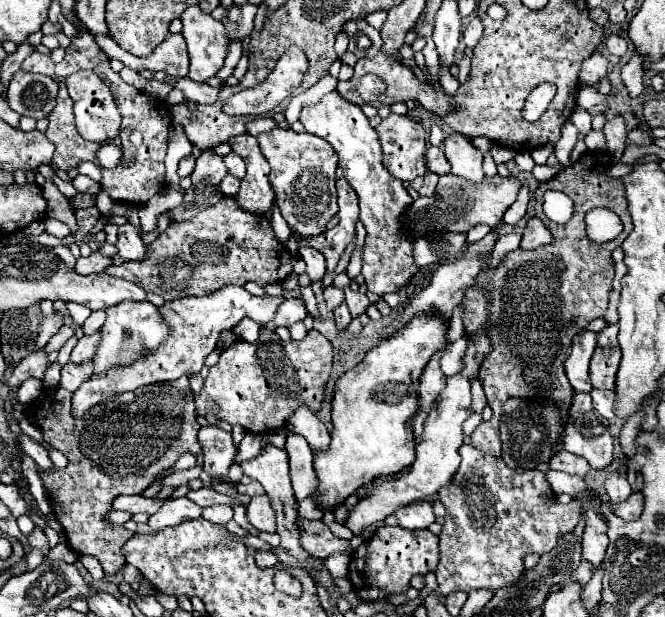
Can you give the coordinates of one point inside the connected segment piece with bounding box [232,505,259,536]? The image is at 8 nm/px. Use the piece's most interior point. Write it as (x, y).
(239, 517)

